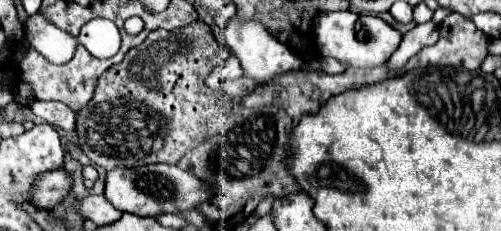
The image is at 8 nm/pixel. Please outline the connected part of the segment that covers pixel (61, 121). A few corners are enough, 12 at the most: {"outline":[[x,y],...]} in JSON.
{"outline":[[32,102],[32,112],[62,130],[76,114],[62,102]]}

